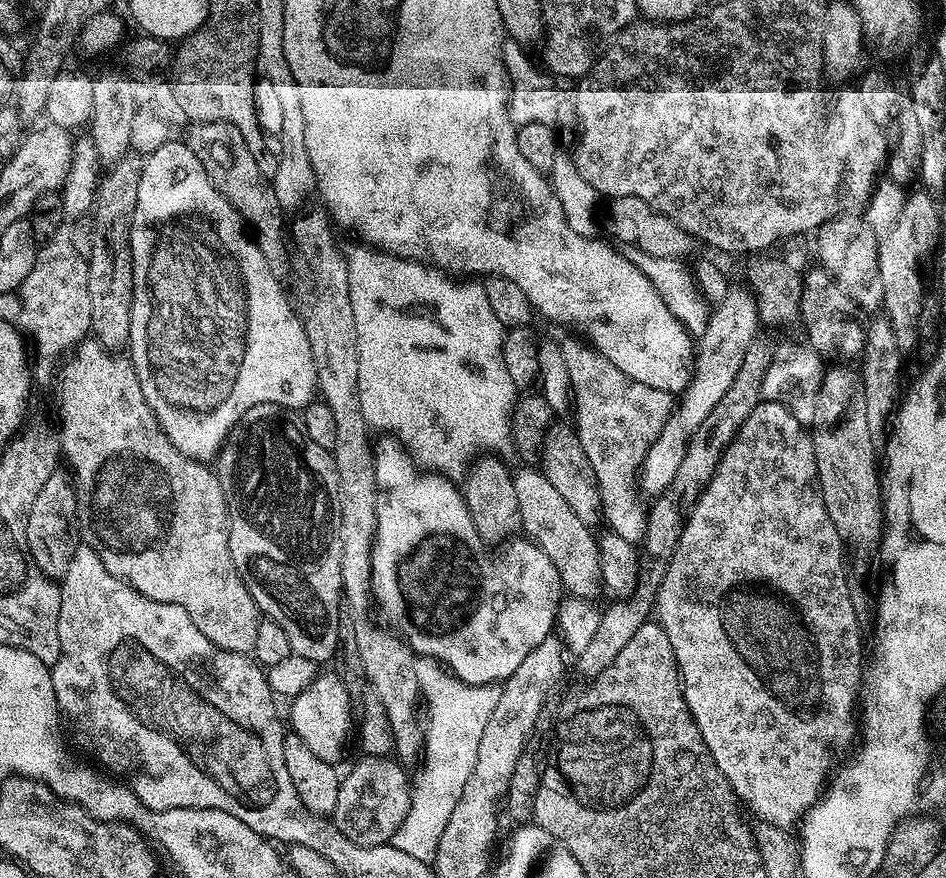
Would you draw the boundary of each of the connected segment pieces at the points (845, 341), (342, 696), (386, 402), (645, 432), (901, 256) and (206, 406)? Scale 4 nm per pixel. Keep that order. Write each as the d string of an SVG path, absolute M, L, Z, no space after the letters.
M813 266L809 272L803 273L803 278L799 323L804 324L804 332L808 335L806 344L812 347L825 361L852 362L848 361L852 359L855 361L863 350L866 329L865 321L860 321L860 316L862 317L861 309L856 307L855 302L850 298L850 294L846 294L846 290L842 290L842 286L838 286L838 282L834 282L834 278L826 269Z
M332 670L321 671L314 682L310 682L310 686L306 686L306 690L302 690L302 694L295 696L291 704L291 731L298 738L302 738L302 742L306 742L306 746L310 746L310 751L318 754L318 758L322 758L322 762L336 764L339 756L344 752L348 731L351 728L353 731L354 728L354 717L346 687Z
M363 242L352 243L356 244L346 248L346 259L358 334L362 418L373 433L391 434L421 469L452 482L463 481L481 454L504 454L500 452L512 448L512 409L518 389L502 358L505 326L490 307L483 283L461 282L431 264L392 256Z
M580 338L563 341L560 344L562 359L566 361L566 370L570 373L570 386L572 387L572 403L574 405L574 429L594 466L595 477L598 480L598 490L601 491L603 519L607 527L613 532L622 534L626 542L639 545L644 538L648 513L646 504L640 501L641 489L638 487L640 467L644 464L646 454L662 428L670 418L674 409L673 393L666 390L654 390L654 386L646 386L646 382L634 382L610 358L597 352L591 344Z
M887 178L881 179L872 190L866 209L866 219L878 242L878 275L882 277L883 315L894 332L900 351L908 354L919 345L919 318L926 295L924 280L920 277L922 257L914 243L914 225L906 219L908 192Z
M169 138L162 146L158 146L158 150L154 150L154 154L150 154L144 160L144 169L142 170L142 182L138 182L138 206L134 210L134 218L132 219L132 229L130 230L130 246L132 247L132 265L134 266L134 290L132 291L132 309L130 310L130 338L128 339L127 351L130 353L130 359L134 370L138 374L138 382L142 388L142 394L146 398L146 402L150 406L150 410L161 431L164 432L166 438L172 443L178 451L186 454L186 458L199 462L212 462L220 454L220 447L224 445L224 440L230 434L232 427L239 422L242 414L246 414L246 410L250 410L250 406L255 404L277 404L289 410L303 410L305 406L312 403L317 395L316 371L314 370L314 358L310 354L310 342L306 338L306 330L304 329L303 319L294 309L288 305L288 296L284 293L285 285L274 278L274 274L270 274L270 266L266 266L266 258L262 258L262 250L258 250L255 240L246 231L246 225L241 220L240 215L234 210L234 206L230 206L230 202L226 202L226 198L222 194L218 194L216 187L210 182L210 178L206 174L206 170L202 170L202 162L198 162L198 158L194 158L194 150L188 148L187 143L176 141L176 138Z

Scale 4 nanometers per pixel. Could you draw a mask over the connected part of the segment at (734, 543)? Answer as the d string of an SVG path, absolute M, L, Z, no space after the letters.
M764 400L746 418L732 444L725 450L716 473L697 498L696 505L684 524L682 538L678 538L674 554L663 565L660 589L654 605L658 623L666 630L666 638L670 638L676 664L680 667L680 684L684 688L686 706L718 770L722 770L737 800L749 813L752 811L757 816L757 821L788 830L796 819L797 823L807 816L808 810L815 806L825 791L826 781L830 776L828 767L832 764L831 744L848 744L855 736L857 739L858 697L861 695L860 663L863 660L865 663L866 652L860 649L862 622L854 614L854 606L848 593L849 583L846 575L846 549L838 538L838 530L834 530L833 522L830 522L830 517L826 514L826 506L823 505L819 490L818 467L809 429L798 418L794 418L794 414L786 406L776 404L773 400Z

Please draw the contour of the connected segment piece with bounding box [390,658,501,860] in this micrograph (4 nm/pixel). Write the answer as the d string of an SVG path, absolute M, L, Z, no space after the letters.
M431 658L417 659L416 673L420 694L426 705L420 781L417 784L415 781L411 787L412 801L408 813L390 842L405 854L424 860L424 820L433 824L433 829L439 830L450 814L454 814L454 806L458 806L458 798L462 798L466 778L470 778L474 770L474 758L478 758L478 741L482 738L482 730L490 714L494 714L494 706L498 706L501 685L496 682L467 684L453 676L440 661Z

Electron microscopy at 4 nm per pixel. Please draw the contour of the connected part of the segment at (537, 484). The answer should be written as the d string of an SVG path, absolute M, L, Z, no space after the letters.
M536 468L519 470L513 477L514 490L517 491L518 510L521 511L523 531L527 539L541 548L550 562L554 562L563 591L569 597L595 601L596 595L601 595L602 592L597 533L578 519L543 471Z

